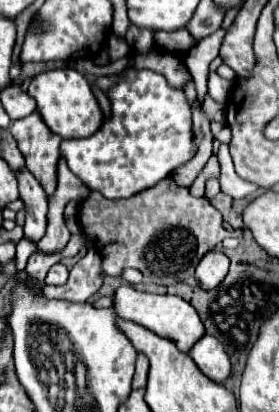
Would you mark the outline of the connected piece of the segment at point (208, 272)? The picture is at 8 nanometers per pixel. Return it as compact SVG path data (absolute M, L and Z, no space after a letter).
M215 248L203 256L203 260L197 264L195 278L203 286L203 290L213 290L223 282L229 270L229 258L223 254L223 250Z

